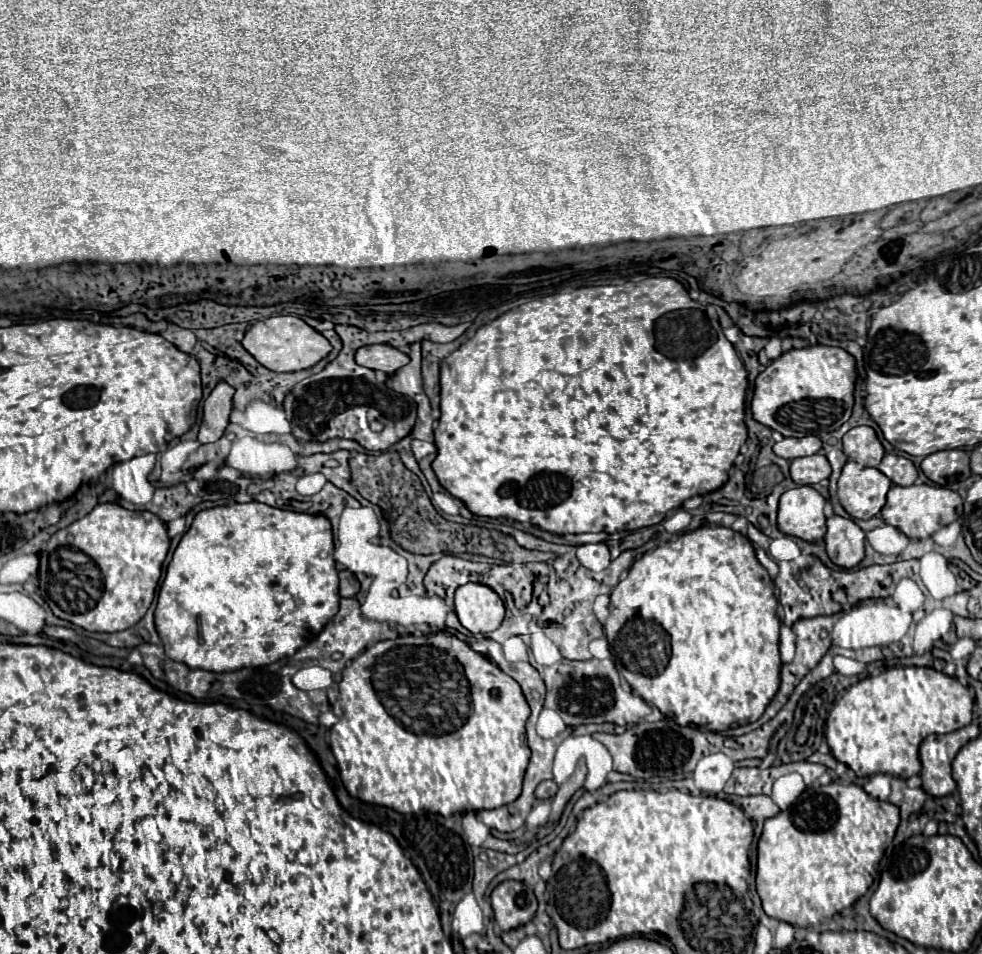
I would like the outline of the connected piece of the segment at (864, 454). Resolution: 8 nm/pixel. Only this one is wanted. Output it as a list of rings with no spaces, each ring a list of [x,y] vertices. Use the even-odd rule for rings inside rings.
[[[854,427],[844,437],[844,453],[864,467],[878,467],[884,457],[884,447],[872,427]]]

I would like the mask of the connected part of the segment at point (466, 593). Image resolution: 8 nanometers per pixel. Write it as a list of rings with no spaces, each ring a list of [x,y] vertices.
[[[468,583],[462,589],[456,589],[454,611],[472,635],[486,635],[500,627],[504,619],[504,603],[502,599],[486,585]]]

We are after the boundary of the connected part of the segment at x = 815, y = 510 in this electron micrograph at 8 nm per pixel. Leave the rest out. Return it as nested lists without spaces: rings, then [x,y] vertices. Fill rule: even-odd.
[[[794,487],[780,497],[778,529],[786,535],[816,543],[826,535],[826,499],[814,487]]]

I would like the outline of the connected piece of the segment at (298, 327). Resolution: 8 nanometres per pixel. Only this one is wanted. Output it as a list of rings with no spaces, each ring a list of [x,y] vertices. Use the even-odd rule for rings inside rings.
[[[276,315],[264,321],[256,321],[242,339],[242,345],[258,363],[262,363],[266,369],[274,373],[292,373],[310,369],[332,351],[330,343],[296,315]]]

